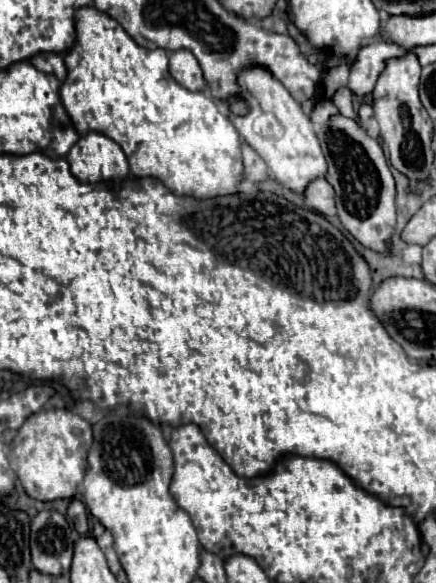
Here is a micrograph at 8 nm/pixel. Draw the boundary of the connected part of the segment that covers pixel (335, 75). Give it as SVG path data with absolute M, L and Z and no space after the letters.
M347 63L341 65L341 67L337 67L337 69L331 69L331 71L325 75L325 79L323 79L325 95L331 99L337 89L347 87L347 81L349 81L349 67L347 67Z

